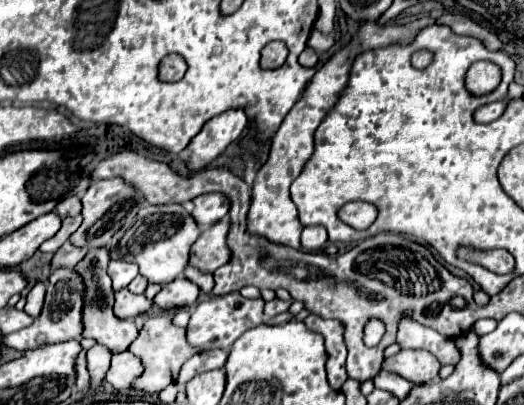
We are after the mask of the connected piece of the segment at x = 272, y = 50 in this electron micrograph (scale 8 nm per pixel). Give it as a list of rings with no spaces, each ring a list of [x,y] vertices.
[[[274,42],[274,44],[268,44],[264,50],[262,50],[262,60],[260,60],[260,66],[262,68],[278,68],[288,56],[288,50],[282,42]]]

